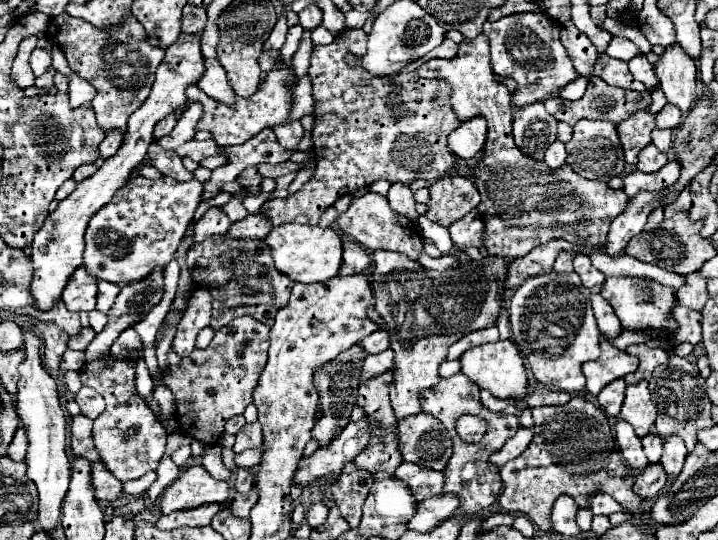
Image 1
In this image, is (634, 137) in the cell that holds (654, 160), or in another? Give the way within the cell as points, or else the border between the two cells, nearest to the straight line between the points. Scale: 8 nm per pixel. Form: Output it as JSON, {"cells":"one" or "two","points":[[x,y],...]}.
{"cells":"two","points":[[636,168],[637,157],[639,156],[640,150],[643,150],[644,148],[646,148],[646,146],[648,146],[648,144],[651,143]]}

